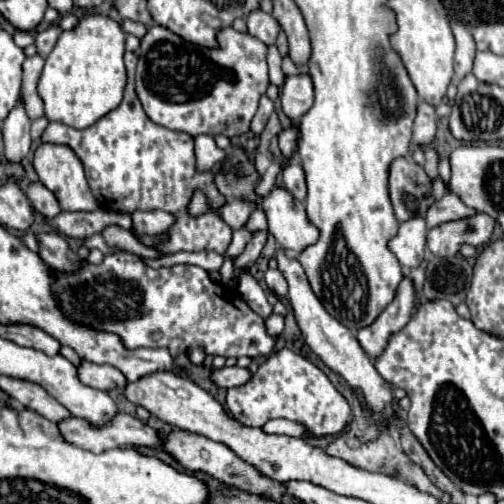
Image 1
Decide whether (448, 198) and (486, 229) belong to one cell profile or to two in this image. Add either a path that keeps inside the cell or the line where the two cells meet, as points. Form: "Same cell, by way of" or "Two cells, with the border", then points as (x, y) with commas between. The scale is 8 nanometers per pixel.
Two cells, with the border (428, 230), (431, 230), (433, 227), (438, 227), (443, 223), (449, 223), (449, 221), (468, 219), (470, 216), (476, 215), (478, 212)

